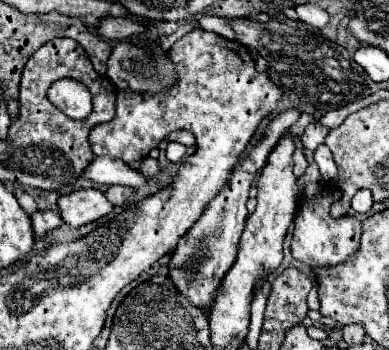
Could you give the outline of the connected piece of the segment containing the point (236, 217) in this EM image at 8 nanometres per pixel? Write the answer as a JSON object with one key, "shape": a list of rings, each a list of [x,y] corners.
{"shape":[[[289,109],[289,111],[283,111],[277,119],[271,121],[271,125],[265,133],[265,139],[259,145],[253,147],[253,151],[247,155],[245,161],[241,161],[237,165],[229,185],[211,201],[211,205],[207,205],[207,209],[201,215],[201,219],[197,221],[195,229],[189,229],[189,233],[185,237],[181,237],[181,243],[173,251],[173,257],[169,261],[169,277],[173,277],[175,285],[181,289],[181,293],[185,297],[189,297],[189,301],[193,301],[193,305],[197,305],[201,309],[207,307],[209,301],[211,301],[213,291],[221,285],[221,279],[229,271],[229,265],[233,265],[235,253],[237,253],[237,243],[239,243],[239,237],[243,233],[245,219],[247,219],[245,201],[249,199],[251,183],[253,183],[257,171],[265,165],[267,155],[271,153],[275,143],[283,137],[283,133],[297,119],[299,119],[299,111]]]}

